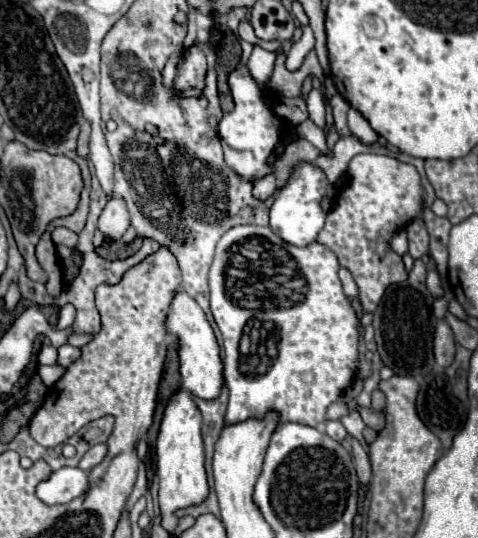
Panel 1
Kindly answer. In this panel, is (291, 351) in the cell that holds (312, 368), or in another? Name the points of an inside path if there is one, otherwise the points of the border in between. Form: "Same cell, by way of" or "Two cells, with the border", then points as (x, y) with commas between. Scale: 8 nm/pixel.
Same cell, by way of (297, 362)

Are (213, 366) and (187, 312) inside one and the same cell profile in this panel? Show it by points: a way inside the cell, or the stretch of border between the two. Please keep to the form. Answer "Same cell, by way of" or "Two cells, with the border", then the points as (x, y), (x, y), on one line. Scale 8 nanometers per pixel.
Same cell, by way of (204, 359), (204, 333)

